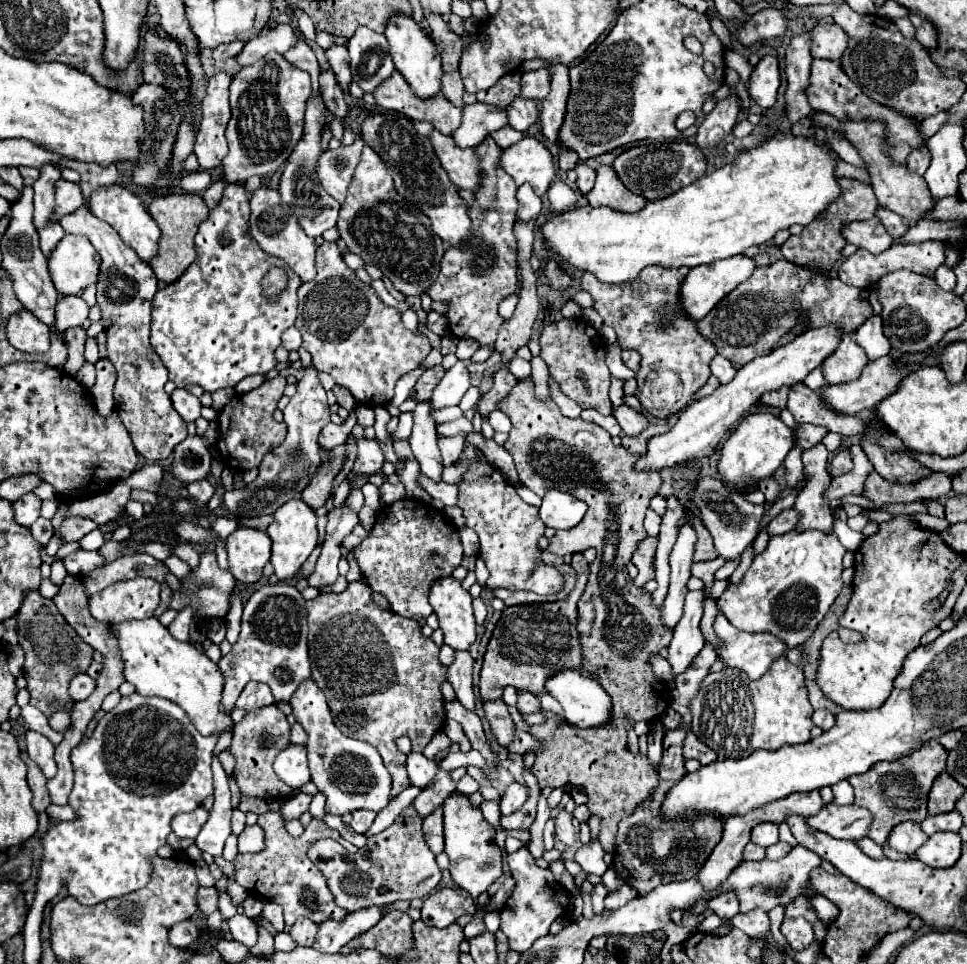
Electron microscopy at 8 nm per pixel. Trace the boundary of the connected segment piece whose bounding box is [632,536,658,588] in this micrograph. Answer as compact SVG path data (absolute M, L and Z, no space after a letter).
M648 536L644 542L640 542L636 554L632 556L632 562L634 566L638 568L638 576L636 576L636 584L638 588L642 588L648 580L654 578L654 570L652 570L652 560L654 560L654 552L656 552L656 544L658 544L658 538L652 538Z

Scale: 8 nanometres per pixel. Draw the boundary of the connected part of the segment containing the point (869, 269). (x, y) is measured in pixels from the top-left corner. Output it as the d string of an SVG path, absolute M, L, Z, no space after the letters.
M934 240L920 242L920 244L908 244L908 246L892 244L888 250L880 252L880 254L870 254L866 250L858 250L854 256L850 256L850 258L846 258L842 262L842 266L838 270L838 278L842 282L850 284L850 286L856 286L856 288L874 286L884 274L894 272L894 270L910 270L910 272L934 278L934 272L936 272L938 266L944 264L944 258L946 258L946 246L944 246L944 242L934 242Z

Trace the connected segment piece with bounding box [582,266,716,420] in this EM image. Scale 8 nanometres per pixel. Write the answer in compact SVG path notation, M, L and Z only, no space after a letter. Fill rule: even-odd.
M648 266L644 268L638 278L634 282L624 282L620 286L616 284L604 284L600 282L594 274L584 274L582 276L582 290L590 292L590 296L594 298L594 308L598 310L598 314L602 316L606 326L612 326L618 334L618 342L622 348L632 348L642 356L640 362L640 370L636 372L636 380L638 380L638 390L636 390L636 398L640 400L642 408L648 410L648 414L652 414L658 420L668 420L670 416L680 414L690 400L694 398L694 394L706 384L708 376L710 376L710 360L716 356L716 346L712 346L712 342L708 342L698 330L696 330L696 322L692 322L682 306L680 306L680 284L686 278L688 268L662 268L662 266ZM650 372L658 372L656 378L652 382L646 382ZM662 372L674 372L678 376L680 382L668 382L668 380L660 380Z

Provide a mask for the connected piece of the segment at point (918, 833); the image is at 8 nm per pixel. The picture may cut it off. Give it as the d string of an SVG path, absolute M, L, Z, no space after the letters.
M900 822L888 834L890 848L904 852L908 856L914 856L918 846L922 846L926 840L928 840L928 836L922 832L920 824L916 824L916 822Z

